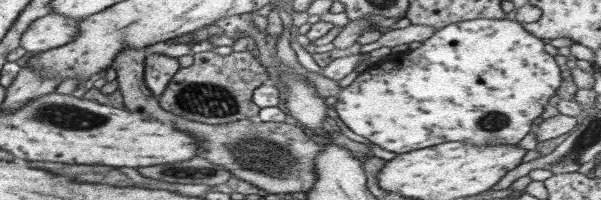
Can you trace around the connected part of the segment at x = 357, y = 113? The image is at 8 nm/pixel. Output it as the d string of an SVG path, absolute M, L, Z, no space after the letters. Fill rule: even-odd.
M473 19L438 28L419 47L389 56L359 73L335 95L331 114L353 134L397 155L441 142L511 145L529 132L560 82L553 56L545 52L542 40L529 35L521 23L509 19Z

